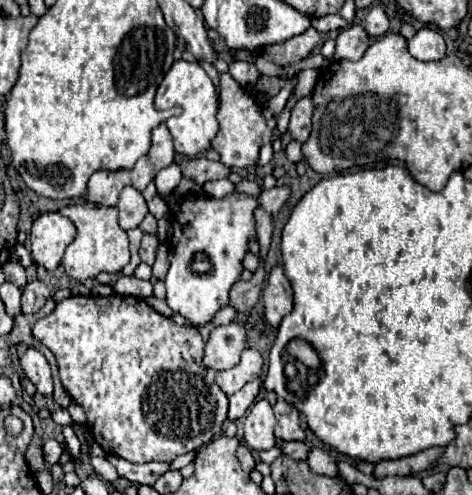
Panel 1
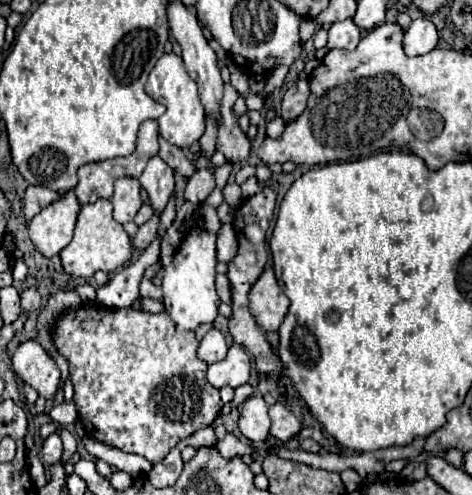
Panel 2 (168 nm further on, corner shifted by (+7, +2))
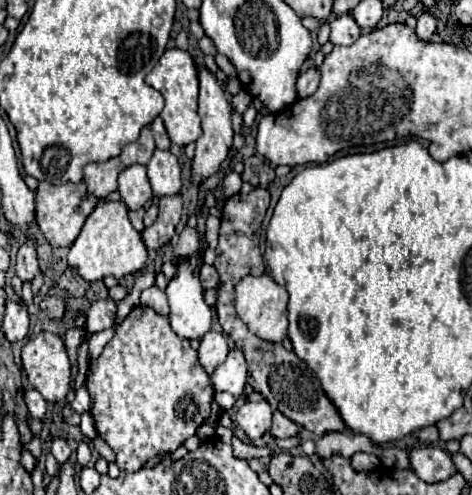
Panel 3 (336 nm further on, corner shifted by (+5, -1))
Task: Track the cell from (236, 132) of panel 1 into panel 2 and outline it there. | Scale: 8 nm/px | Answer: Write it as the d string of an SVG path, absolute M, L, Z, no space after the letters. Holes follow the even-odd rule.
M225 84L225 92L221 98L221 124L219 124L219 138L217 138L217 150L229 156L227 160L237 164L247 160L251 152L251 142L247 134L239 126L239 116L233 110L233 104L237 100L237 90L231 84Z

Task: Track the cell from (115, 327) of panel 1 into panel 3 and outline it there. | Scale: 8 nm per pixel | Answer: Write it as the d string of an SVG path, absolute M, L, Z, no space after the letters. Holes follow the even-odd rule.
M137 305L115 329L113 339L93 363L87 389L93 401L91 415L95 419L97 433L113 449L119 469L131 473L139 471L149 459L175 451L187 437L195 435L197 427L207 419L211 407L211 383L197 359L197 351L187 339L181 339L173 333L163 315L157 315L153 309L143 305Z

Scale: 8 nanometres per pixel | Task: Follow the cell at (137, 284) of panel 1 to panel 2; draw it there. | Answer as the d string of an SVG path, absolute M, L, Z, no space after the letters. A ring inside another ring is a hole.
M149 268L141 280L141 298L155 298L155 300L161 300L163 294L161 294L161 288L157 288L151 280L153 280L153 270Z

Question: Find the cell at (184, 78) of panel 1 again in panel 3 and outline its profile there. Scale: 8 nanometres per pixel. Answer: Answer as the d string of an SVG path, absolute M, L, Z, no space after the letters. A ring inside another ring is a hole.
M167 49L159 63L153 67L153 71L145 77L145 81L157 89L165 97L165 107L161 111L161 117L165 121L165 129L169 133L169 139L181 147L185 147L191 141L197 141L201 135L201 119L197 115L197 95L199 95L199 77L193 57L183 49Z

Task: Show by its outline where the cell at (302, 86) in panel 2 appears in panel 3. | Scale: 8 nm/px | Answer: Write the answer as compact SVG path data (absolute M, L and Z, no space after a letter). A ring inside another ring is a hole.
M309 67L305 73L299 75L297 81L297 97L309 97L317 91L321 79L321 71L317 67Z

